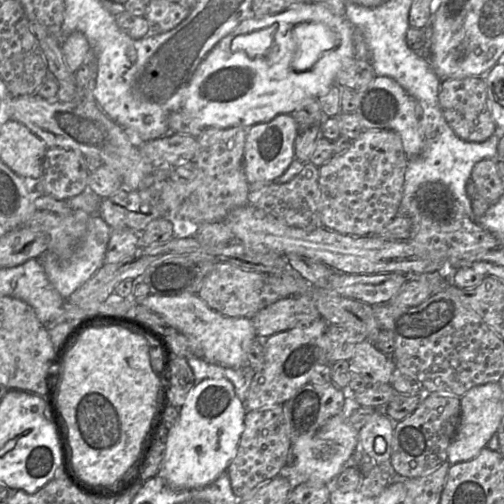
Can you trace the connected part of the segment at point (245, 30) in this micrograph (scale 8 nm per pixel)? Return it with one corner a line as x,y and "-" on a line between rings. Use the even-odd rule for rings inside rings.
298,3
278,14
261,17
252,15
242,21
233,32
224,37
202,60
189,84
182,110
191,117
198,119
205,128
243,127
248,129
256,124
270,122
280,114
291,114
307,100
318,99
318,97
322,96
335,84
335,77
338,72
353,62
355,59
354,33
354,27
345,16
336,15
326,6
319,4

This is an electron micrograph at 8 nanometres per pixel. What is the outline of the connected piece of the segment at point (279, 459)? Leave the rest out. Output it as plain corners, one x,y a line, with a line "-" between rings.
282,405
247,411
237,453
227,468
235,496
238,499
247,498
261,484
280,476
280,471
286,464
291,444
291,431

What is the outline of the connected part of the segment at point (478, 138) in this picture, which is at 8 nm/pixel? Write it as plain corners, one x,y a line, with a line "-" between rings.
485,76
442,80
439,104
448,125
464,141
484,142
497,132
497,126
487,104

